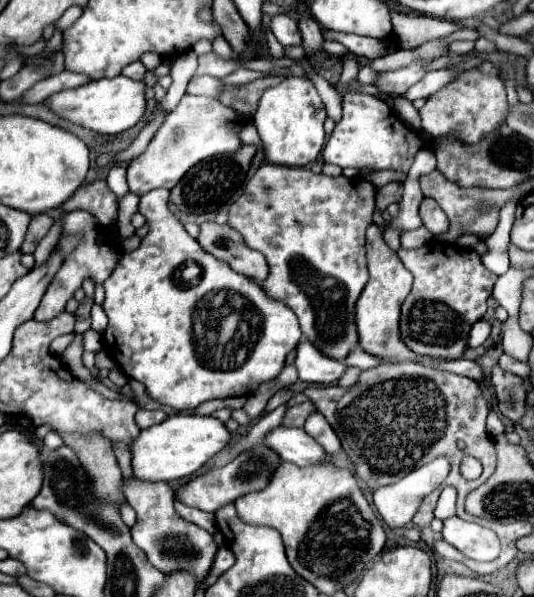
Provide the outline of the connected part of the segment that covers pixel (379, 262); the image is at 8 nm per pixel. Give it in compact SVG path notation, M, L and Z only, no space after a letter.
M370 225L368 231L366 231L366 259L368 259L370 279L368 279L364 291L360 293L358 301L356 301L356 329L358 329L360 349L364 349L366 353L370 353L374 357L380 357L388 363L416 361L416 363L422 363L426 367L434 367L438 371L450 371L450 373L456 373L456 375L482 381L484 379L482 369L473 360L438 361L438 359L432 359L432 357L416 355L412 349L406 349L406 345L402 345L400 307L402 307L402 301L406 299L406 295L412 289L412 275L410 275L408 269L404 269L398 255L384 243L382 231L380 231L378 225Z

